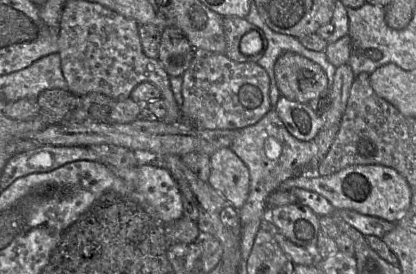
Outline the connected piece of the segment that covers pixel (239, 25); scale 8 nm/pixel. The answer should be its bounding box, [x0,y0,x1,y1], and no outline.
[222,16,267,63]

